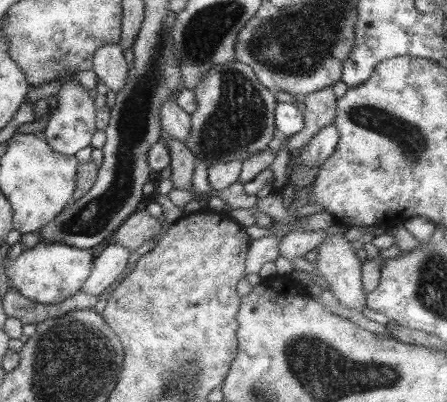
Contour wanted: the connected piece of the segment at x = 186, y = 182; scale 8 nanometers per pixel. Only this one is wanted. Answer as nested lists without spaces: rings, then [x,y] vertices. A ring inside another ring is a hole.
[[[166,134],[161,137],[164,137],[169,151],[172,188],[188,190],[191,187],[191,176],[196,165],[193,154],[189,152],[189,148],[185,148],[183,142],[173,140]]]

